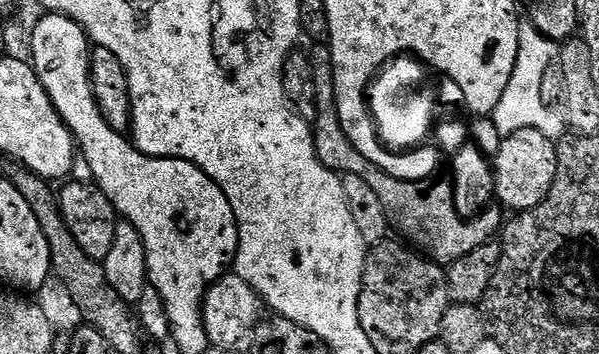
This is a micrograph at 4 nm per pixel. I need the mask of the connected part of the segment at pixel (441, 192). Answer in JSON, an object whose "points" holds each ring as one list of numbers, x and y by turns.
{"points":[[317,45,313,51,313,91,317,101,317,116,312,123,313,144,319,161,327,168,344,177,359,177,367,181,371,189,383,201,383,209,389,215,389,222,401,235,410,239,414,248,420,249,428,258,442,264,454,263,459,257,479,249,484,243,490,242,502,230,503,218,500,210,482,210,476,218,462,218,456,211,453,202,454,184,433,183,427,179,396,179,383,169,379,169,343,133,343,125,339,121,337,102,335,101,335,85,333,84,333,58,328,46]]}

